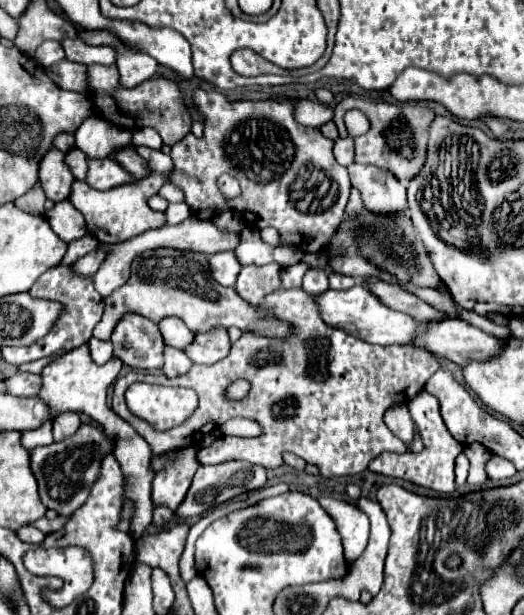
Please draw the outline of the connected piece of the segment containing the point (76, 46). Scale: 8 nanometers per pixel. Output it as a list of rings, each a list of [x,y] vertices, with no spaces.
[[[63,39],[61,47],[65,51],[65,57],[75,63],[83,65],[113,65],[115,63],[115,51],[111,47],[93,47],[83,43],[81,39]]]

